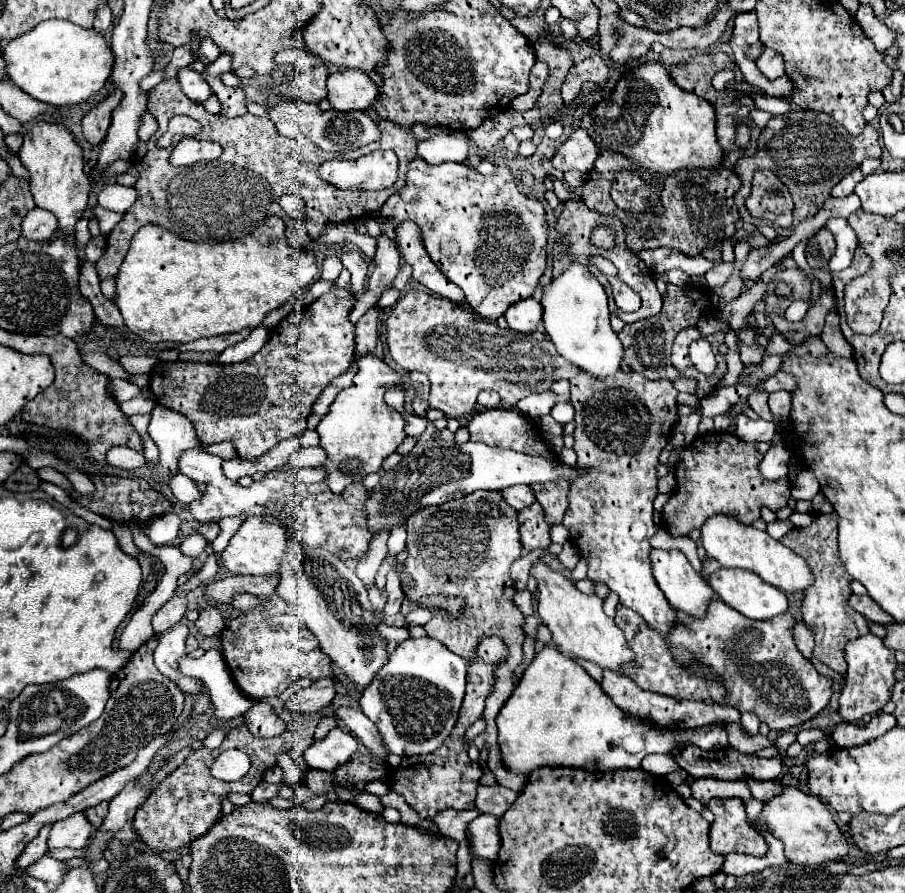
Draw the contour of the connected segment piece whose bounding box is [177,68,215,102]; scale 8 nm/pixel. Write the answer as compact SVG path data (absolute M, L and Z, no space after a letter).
M183 68L183 70L179 70L177 78L181 78L181 88L185 90L185 94L189 98L195 98L195 102L205 102L207 98L211 98L215 94L213 88L195 70Z

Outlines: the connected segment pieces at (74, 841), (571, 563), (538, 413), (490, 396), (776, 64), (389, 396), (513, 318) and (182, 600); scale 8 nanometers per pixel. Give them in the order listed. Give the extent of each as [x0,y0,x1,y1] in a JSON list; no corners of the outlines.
[[47,812,93,848],[558,541,580,571],[517,390,569,418],[477,390,501,408],[757,48,785,80],[385,386,405,410],[505,298,541,334],[153,596,187,634]]

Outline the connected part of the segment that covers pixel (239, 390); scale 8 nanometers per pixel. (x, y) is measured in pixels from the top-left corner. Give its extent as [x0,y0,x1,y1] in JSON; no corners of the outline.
[151,288,355,462]

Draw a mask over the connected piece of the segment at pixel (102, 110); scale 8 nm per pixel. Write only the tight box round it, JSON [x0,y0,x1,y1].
[83,90,121,146]

